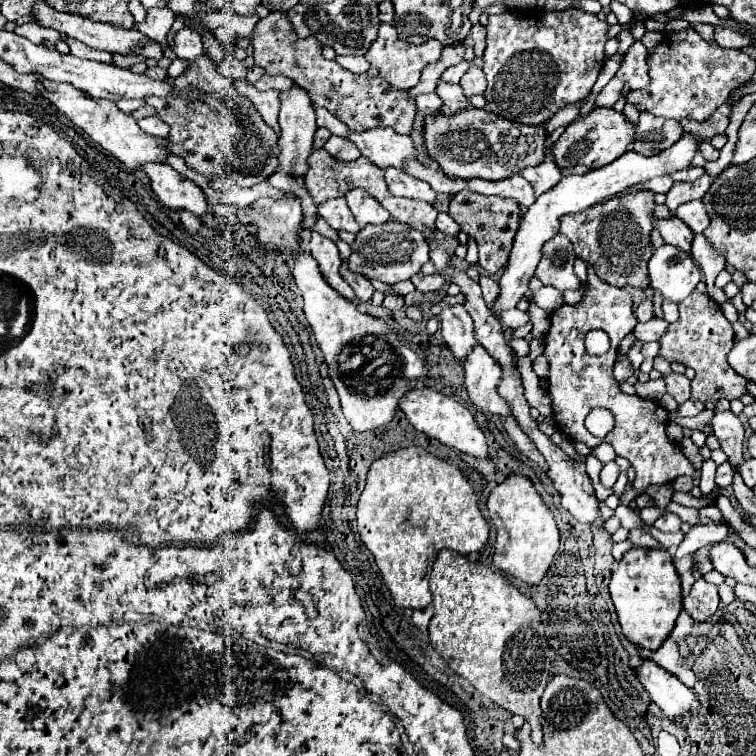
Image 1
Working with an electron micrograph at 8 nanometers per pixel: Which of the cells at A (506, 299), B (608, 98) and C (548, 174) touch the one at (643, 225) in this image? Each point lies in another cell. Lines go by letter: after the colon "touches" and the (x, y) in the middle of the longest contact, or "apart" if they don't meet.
A: touches (577, 212)
B: apart
C: apart

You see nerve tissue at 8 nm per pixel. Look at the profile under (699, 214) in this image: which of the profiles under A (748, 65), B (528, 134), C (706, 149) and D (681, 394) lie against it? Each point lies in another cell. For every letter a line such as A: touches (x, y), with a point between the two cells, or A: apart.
A: apart
B: apart
C: apart
D: apart

